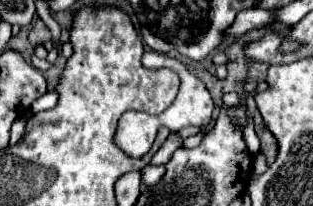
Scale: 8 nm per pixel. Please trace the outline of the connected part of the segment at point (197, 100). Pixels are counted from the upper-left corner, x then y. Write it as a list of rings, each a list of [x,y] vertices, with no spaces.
[[[146,51],[142,55],[142,65],[168,67],[176,71],[180,77],[180,91],[174,103],[162,115],[158,115],[160,125],[168,127],[170,131],[180,131],[182,127],[190,127],[190,125],[206,127],[210,123],[214,109],[212,97],[206,85],[196,75],[192,75],[180,61],[156,51]]]

